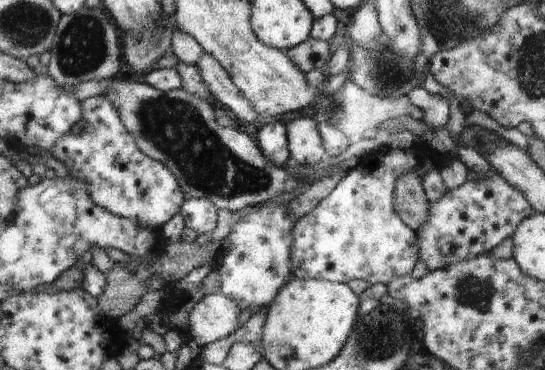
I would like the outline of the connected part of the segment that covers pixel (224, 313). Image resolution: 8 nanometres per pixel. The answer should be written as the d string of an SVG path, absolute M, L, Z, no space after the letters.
M221 292L205 295L191 310L187 319L190 336L200 348L232 334L238 326L241 310L234 299Z

